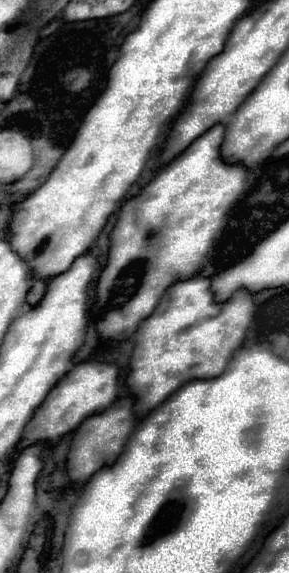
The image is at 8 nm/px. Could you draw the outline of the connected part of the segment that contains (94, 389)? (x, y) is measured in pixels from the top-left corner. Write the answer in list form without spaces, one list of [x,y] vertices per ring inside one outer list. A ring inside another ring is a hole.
[[[87,360],[87,362],[75,364],[75,368],[65,374],[65,378],[59,382],[59,386],[55,386],[55,390],[51,390],[51,394],[47,396],[43,406],[37,410],[33,420],[27,424],[17,448],[21,450],[21,448],[41,442],[41,440],[53,440],[53,442],[59,440],[61,436],[65,436],[67,432],[77,428],[87,416],[103,412],[107,406],[111,406],[115,402],[117,394],[119,394],[119,366],[117,364],[97,362],[97,360]]]

